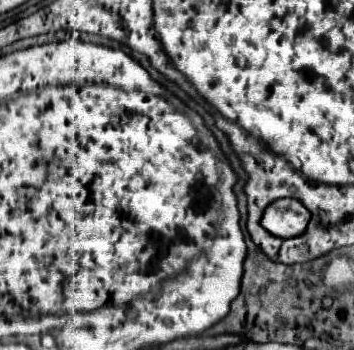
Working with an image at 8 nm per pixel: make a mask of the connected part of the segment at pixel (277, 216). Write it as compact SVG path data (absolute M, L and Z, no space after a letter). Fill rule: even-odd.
M280 198L272 202L262 216L262 226L278 238L300 236L306 230L308 222L310 210L294 198Z

